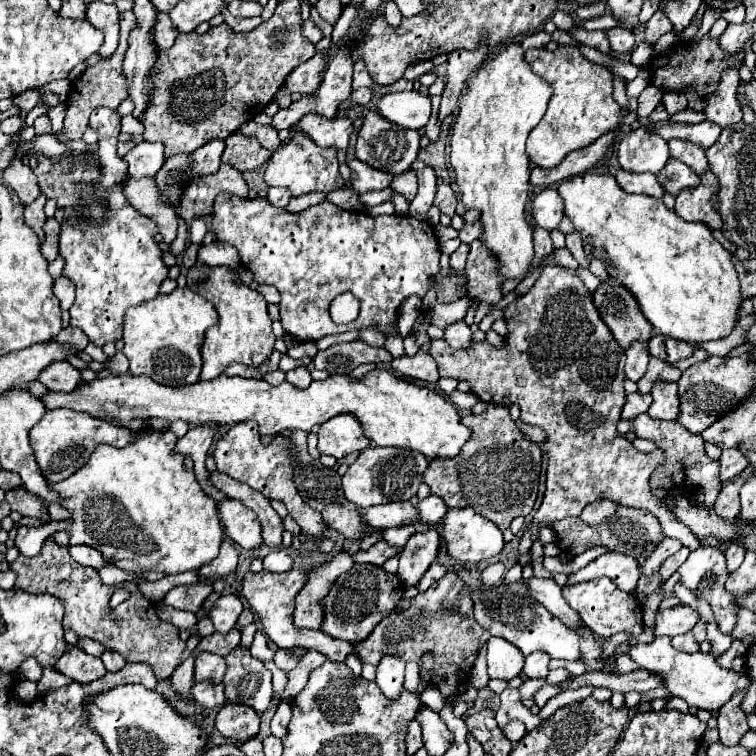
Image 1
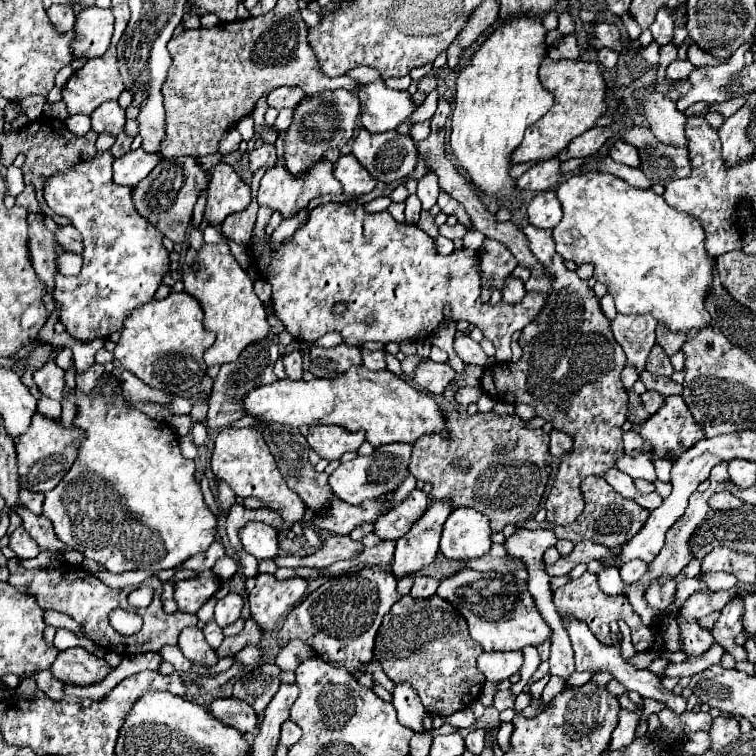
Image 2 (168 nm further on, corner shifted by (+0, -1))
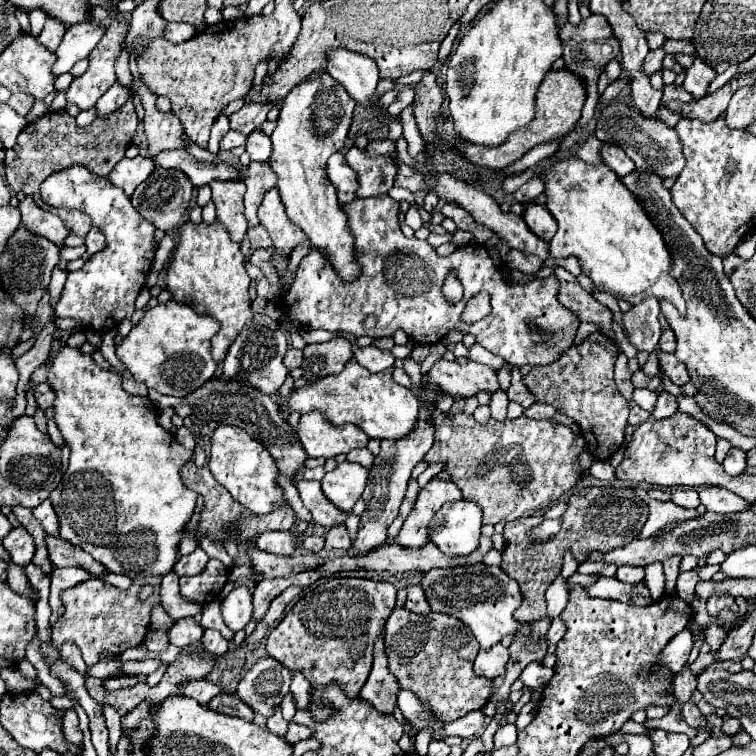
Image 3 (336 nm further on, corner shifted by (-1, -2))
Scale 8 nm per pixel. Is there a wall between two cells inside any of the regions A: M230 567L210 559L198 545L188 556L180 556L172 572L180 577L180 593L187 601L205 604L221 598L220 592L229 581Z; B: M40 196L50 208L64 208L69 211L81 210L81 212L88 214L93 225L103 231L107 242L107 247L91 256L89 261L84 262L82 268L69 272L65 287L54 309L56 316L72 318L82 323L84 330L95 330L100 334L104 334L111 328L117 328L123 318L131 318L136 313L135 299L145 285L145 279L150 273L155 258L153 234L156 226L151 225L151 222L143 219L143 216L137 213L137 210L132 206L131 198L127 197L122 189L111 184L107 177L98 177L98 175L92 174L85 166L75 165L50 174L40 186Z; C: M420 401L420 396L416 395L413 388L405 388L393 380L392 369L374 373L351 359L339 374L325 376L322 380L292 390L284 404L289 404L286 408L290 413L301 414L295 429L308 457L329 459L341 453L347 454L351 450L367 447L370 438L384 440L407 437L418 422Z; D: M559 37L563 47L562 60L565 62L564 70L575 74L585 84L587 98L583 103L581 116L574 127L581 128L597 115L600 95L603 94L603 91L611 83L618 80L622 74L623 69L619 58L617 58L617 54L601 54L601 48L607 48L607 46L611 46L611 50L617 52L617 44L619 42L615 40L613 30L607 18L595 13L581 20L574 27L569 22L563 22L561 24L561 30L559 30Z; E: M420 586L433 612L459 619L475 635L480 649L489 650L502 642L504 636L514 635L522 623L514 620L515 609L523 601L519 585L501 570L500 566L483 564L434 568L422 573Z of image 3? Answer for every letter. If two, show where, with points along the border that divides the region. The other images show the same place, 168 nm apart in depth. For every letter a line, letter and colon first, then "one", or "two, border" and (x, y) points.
A: two, border (209, 558), (198, 573), (182, 575), (180, 577)
B: one
C: two, border (301, 415), (317, 410), (333, 425), (354, 423), (369, 438)
D: two, border (616, 58), (612, 58), (598, 75), (596, 90), (600, 94)
E: one

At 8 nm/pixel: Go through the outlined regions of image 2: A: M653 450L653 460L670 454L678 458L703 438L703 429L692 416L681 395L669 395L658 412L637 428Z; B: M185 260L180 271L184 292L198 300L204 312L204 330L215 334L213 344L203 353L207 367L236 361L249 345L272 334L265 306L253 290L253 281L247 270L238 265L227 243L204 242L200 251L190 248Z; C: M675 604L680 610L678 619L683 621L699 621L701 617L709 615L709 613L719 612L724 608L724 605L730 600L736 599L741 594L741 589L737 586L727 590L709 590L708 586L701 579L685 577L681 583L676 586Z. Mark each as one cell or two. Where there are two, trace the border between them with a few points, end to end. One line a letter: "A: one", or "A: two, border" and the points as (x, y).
A: one
B: one
C: two, border (708, 589), (705, 591), (700, 589), (695, 591), (679, 607), (680, 609)

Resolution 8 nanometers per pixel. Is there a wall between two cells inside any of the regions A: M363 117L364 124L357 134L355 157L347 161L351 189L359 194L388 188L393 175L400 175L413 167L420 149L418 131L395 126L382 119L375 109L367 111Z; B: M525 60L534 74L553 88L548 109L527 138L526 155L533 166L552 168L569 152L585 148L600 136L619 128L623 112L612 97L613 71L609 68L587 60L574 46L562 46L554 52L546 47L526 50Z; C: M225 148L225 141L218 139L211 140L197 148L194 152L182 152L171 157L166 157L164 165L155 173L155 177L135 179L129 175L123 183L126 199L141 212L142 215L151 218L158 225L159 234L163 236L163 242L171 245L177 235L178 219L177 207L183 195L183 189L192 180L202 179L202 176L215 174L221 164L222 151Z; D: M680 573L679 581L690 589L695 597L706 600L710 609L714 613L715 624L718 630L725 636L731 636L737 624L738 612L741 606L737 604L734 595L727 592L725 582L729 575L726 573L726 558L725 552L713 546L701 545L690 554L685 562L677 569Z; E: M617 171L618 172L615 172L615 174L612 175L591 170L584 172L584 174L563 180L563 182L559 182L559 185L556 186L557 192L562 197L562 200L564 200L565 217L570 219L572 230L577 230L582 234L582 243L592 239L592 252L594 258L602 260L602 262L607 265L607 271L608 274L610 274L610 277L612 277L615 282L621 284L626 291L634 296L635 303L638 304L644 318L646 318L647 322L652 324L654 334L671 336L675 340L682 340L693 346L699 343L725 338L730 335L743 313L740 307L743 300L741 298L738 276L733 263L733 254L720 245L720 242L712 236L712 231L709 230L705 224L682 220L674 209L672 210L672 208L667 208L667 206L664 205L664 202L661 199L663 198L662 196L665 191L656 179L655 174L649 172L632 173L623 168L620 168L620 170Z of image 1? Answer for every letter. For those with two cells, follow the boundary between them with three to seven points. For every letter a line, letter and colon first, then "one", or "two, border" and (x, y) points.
A: two, border (354, 157), (375, 169), (380, 169), (392, 175)
B: one
C: two, border (155, 177), (154, 183), (159, 195), (175, 210)
D: one
E: two, border (614, 175), (614, 179), (630, 193), (643, 193), (661, 198)

